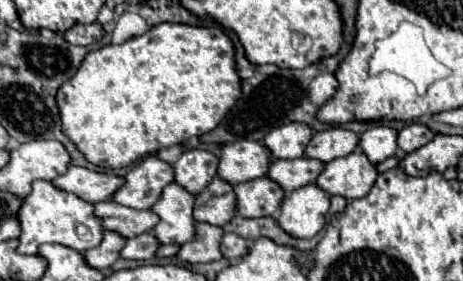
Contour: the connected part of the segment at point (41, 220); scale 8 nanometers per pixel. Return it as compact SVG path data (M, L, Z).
M48 180L32 182L32 192L30 196L24 198L24 204L18 216L20 216L20 226L22 226L22 234L18 238L20 254L36 254L38 248L48 242L58 242L78 252L86 252L94 248L96 244L100 244L100 240L104 238L104 226L100 224L100 218L94 214L94 204L80 200L72 192L64 192L56 188Z

